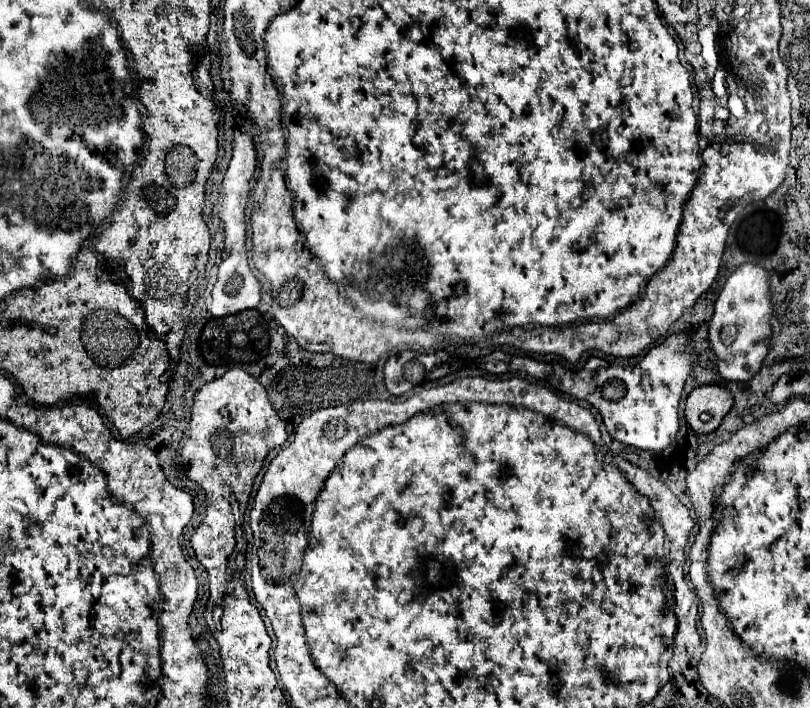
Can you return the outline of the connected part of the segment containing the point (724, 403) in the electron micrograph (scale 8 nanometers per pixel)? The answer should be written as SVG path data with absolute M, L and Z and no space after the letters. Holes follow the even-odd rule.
M710 384L710 386L694 388L686 400L686 420L694 432L708 434L720 426L722 418L728 414L732 404L734 404L734 398L732 398L730 390L724 386ZM704 412L712 414L712 420L702 422L700 416Z

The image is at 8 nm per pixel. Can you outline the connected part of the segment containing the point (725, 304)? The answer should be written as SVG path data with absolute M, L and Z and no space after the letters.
M742 264L726 280L714 308L710 322L710 346L718 356L718 372L724 380L746 382L762 366L768 354L768 342L772 336L772 302L770 302L770 274L756 264Z

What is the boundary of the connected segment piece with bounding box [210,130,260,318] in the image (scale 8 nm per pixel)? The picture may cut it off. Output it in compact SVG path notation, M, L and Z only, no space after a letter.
M250 130L236 132L234 136L234 152L232 160L226 172L226 178L222 182L224 186L224 202L220 206L220 220L224 222L226 230L226 242L224 242L224 252L222 252L222 264L218 268L218 280L212 290L212 306L210 312L212 316L228 316L228 314L238 314L248 308L256 308L260 302L260 282L254 276L254 209L251 214L251 227L248 229L246 238L245 210L248 196L250 196L250 180L256 170L256 148L254 148L254 138Z

